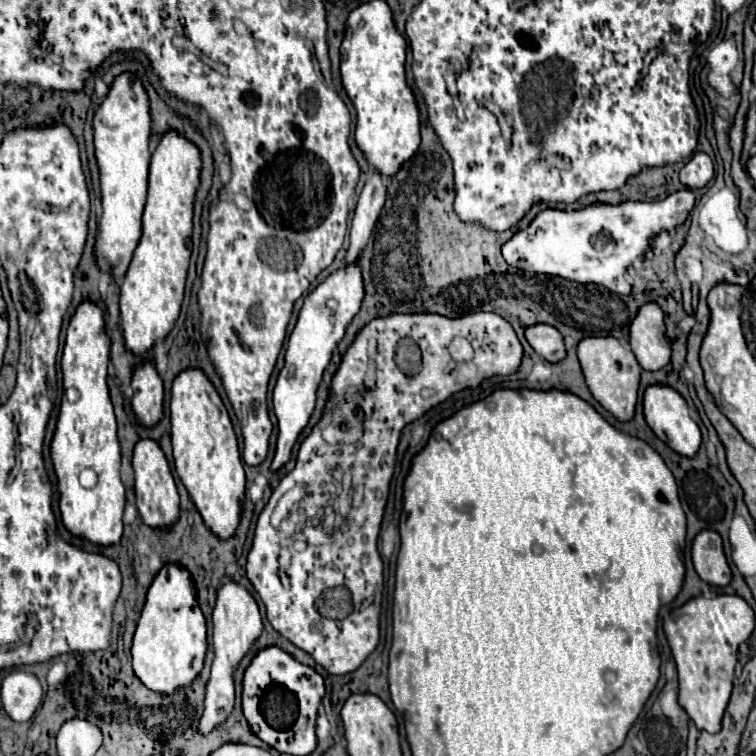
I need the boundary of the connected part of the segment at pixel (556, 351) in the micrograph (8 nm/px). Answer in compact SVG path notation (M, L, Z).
M534 324L526 328L528 344L548 362L560 362L566 356L566 348L562 342L562 334L548 324Z

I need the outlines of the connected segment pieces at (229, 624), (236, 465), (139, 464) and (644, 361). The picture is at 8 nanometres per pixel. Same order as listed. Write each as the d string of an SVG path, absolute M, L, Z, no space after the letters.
M234 580L218 588L212 622L214 622L214 664L212 664L212 674L206 686L206 702L204 702L204 716L200 720L200 732L210 732L214 726L222 724L232 712L232 704L234 704L232 674L238 662L242 660L242 656L250 650L252 642L262 632L262 618L260 618L254 596Z
M188 368L174 378L170 420L174 466L182 484L186 486L206 526L216 536L230 538L240 522L240 510L246 492L244 468L228 410L204 370Z
M142 438L134 446L134 458L132 458L132 468L134 468L134 478L136 478L136 504L138 510L144 518L144 522L152 528L160 526L170 526L172 522L178 520L178 490L176 482L172 478L170 464L160 448L160 444L152 438Z
M646 302L630 324L630 348L644 370L660 370L670 362L664 314L656 302Z

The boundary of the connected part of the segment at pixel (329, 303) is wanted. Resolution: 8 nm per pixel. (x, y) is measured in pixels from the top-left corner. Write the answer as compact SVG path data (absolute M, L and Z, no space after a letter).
M360 256L354 264L346 264L340 270L336 270L332 276L328 276L324 282L320 282L304 298L296 326L288 338L284 368L278 374L278 380L274 386L274 396L272 396L274 414L278 418L276 454L270 464L272 472L278 472L290 460L292 446L298 440L298 434L302 432L302 428L308 424L310 414L314 410L316 388L322 380L322 372L328 366L336 344L342 340L346 326L360 310L360 304L364 298L364 278L362 278L362 270L360 270L358 262L360 262Z

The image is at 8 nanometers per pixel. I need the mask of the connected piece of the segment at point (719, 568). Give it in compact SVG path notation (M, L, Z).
M714 530L698 532L692 542L692 562L698 576L714 586L726 586L732 578L730 566L722 550L722 538Z

